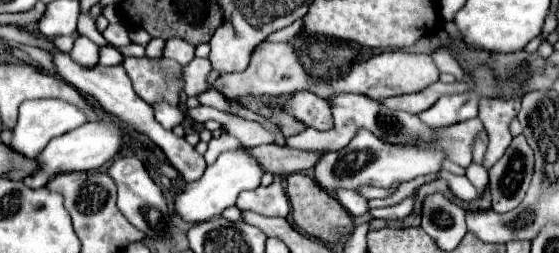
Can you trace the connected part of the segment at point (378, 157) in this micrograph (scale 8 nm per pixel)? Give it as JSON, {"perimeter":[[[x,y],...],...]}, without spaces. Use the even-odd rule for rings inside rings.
{"perimeter":[[[360,130],[356,138],[338,152],[326,152],[314,168],[314,180],[326,192],[336,192],[338,188],[358,190],[362,186],[390,188],[394,182],[408,182],[412,178],[432,174],[440,170],[444,160],[442,152],[428,152],[416,146],[396,146],[378,140],[372,132]]]}

